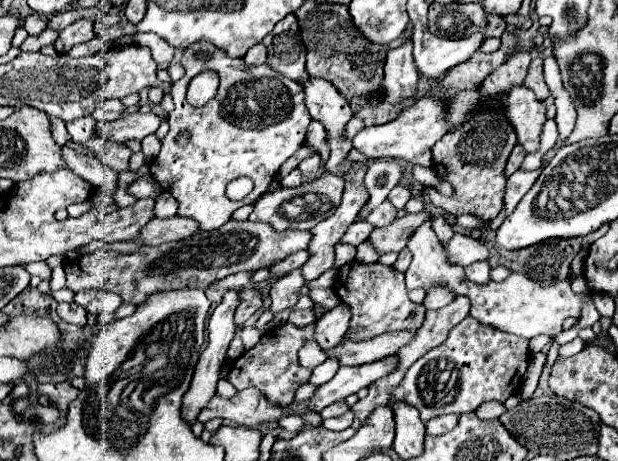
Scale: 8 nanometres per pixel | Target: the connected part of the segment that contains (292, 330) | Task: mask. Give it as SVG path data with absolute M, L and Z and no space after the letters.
M283 323L279 327L273 327L263 335L263 339L249 351L245 351L241 357L237 357L231 365L231 371L227 375L227 381L241 389L241 387L257 387L273 405L289 405L295 397L295 391L299 385L307 383L311 377L309 369L303 369L297 363L297 351L303 345L305 339L313 337L313 325L299 329L291 323Z

